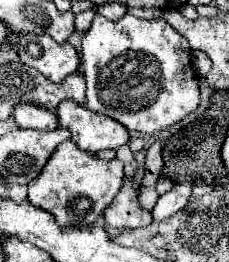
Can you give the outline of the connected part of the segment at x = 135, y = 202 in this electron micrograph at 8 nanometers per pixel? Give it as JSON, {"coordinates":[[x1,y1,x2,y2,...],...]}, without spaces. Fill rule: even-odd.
{"coordinates":[[124,177,122,189,116,195,116,201,104,211,104,221,108,227,128,229,128,227,146,227,152,223,150,209,142,209,140,193,134,177]]}

